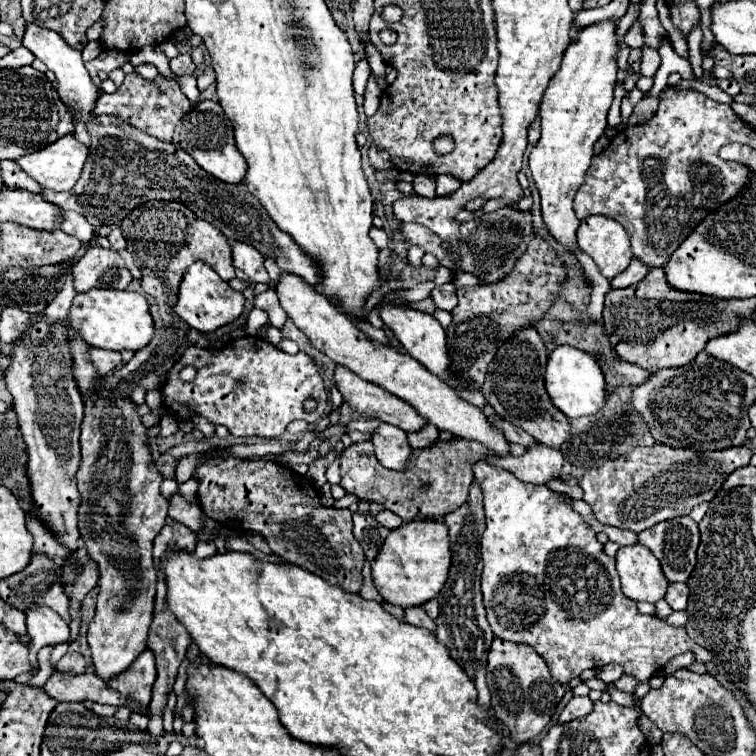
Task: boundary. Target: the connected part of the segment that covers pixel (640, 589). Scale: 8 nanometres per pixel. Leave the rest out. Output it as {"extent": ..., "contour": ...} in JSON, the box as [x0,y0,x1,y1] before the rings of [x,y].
{"extent":[616,544,668,604],"contour":[[[640,544],[622,546],[616,552],[616,570],[622,580],[622,592],[630,600],[646,600],[656,604],[664,598],[668,580],[662,576],[658,558]]]}

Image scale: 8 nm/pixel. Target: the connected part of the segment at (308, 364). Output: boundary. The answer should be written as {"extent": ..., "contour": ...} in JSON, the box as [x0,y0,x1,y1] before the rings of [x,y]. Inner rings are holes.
{"extent":[160,336,328,438],"contour":[[[258,336],[236,338],[220,350],[188,344],[162,382],[160,396],[166,414],[174,420],[184,422],[194,416],[202,416],[214,426],[224,424],[232,436],[244,438],[278,438],[286,432],[286,426],[292,420],[306,420],[308,424],[314,424],[328,412],[328,392],[314,360],[304,352],[286,354]],[[186,364],[198,368],[192,382],[182,382],[178,378],[180,368]],[[306,398],[314,398],[318,402],[318,408],[310,414],[304,412],[302,406]]]}

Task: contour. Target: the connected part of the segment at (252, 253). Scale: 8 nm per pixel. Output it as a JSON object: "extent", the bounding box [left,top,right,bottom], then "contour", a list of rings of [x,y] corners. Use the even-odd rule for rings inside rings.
{"extent":[232,242,270,284],"contour":[[[236,242],[232,246],[232,258],[234,258],[234,266],[240,268],[252,282],[270,284],[268,272],[264,268],[264,256],[256,248],[250,248],[248,244]]]}

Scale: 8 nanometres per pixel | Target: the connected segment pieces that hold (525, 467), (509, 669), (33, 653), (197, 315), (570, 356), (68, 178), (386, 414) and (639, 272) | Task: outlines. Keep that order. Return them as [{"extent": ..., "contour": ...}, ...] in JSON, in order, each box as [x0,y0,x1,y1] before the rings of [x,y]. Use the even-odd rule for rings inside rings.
[{"extent":[492,444,562,484],"contour":[[[544,444],[532,446],[522,456],[506,456],[492,460],[498,468],[512,472],[518,480],[530,484],[548,484],[550,480],[558,480],[562,472],[562,454],[560,450],[548,448]]]},{"extent":[486,638,564,744],"contour":[[[494,638],[492,648],[488,652],[486,670],[494,716],[508,726],[510,738],[516,744],[524,744],[536,738],[550,722],[548,712],[554,712],[560,698],[564,696],[562,684],[558,684],[554,676],[550,676],[550,670],[542,656],[538,656],[538,652],[534,652],[534,648],[530,648],[528,644],[510,644],[506,640]]]},{"extent":[26,606,70,671],"contour":[[[42,606],[42,608],[32,608],[26,612],[26,624],[28,624],[28,634],[30,634],[31,645],[29,648],[29,661],[33,671],[37,665],[37,652],[44,646],[50,644],[60,644],[60,642],[70,642],[70,628],[58,616],[54,610]]]},{"extent":[174,262,244,332],"contour":[[[194,262],[182,278],[182,284],[178,288],[178,300],[174,306],[174,312],[194,330],[200,332],[214,332],[216,328],[232,322],[238,318],[244,310],[244,296],[242,292],[236,292],[224,282],[206,262]]]},{"extent":[544,346,608,418],"contour":[[[574,346],[554,348],[554,352],[548,356],[544,384],[546,384],[546,392],[550,394],[554,406],[562,410],[568,418],[594,416],[594,412],[600,412],[600,408],[604,408],[608,402],[606,380],[604,380],[604,372],[598,360]]]},{"extent":[16,134,88,192],"contour":[[[68,134],[38,152],[18,158],[16,164],[44,188],[62,192],[74,188],[86,156],[88,148]]]},{"extent":[334,366,426,432],"contour":[[[336,366],[334,370],[334,380],[336,380],[336,386],[344,398],[344,402],[358,414],[364,414],[364,416],[374,416],[374,418],[380,418],[382,422],[388,422],[392,426],[398,426],[402,428],[404,432],[416,432],[420,430],[426,420],[404,400],[396,398],[394,394],[386,392],[384,388],[372,384],[372,382],[362,382],[360,376],[356,376],[354,372],[350,372],[350,368],[344,368],[344,366]]]},{"extent":[610,258,650,288],"contour":[[[632,258],[630,266],[622,274],[618,274],[616,278],[610,280],[610,286],[612,288],[628,288],[632,284],[638,284],[648,272],[650,272],[650,268],[646,268],[646,264],[642,264],[642,260]]]}]

